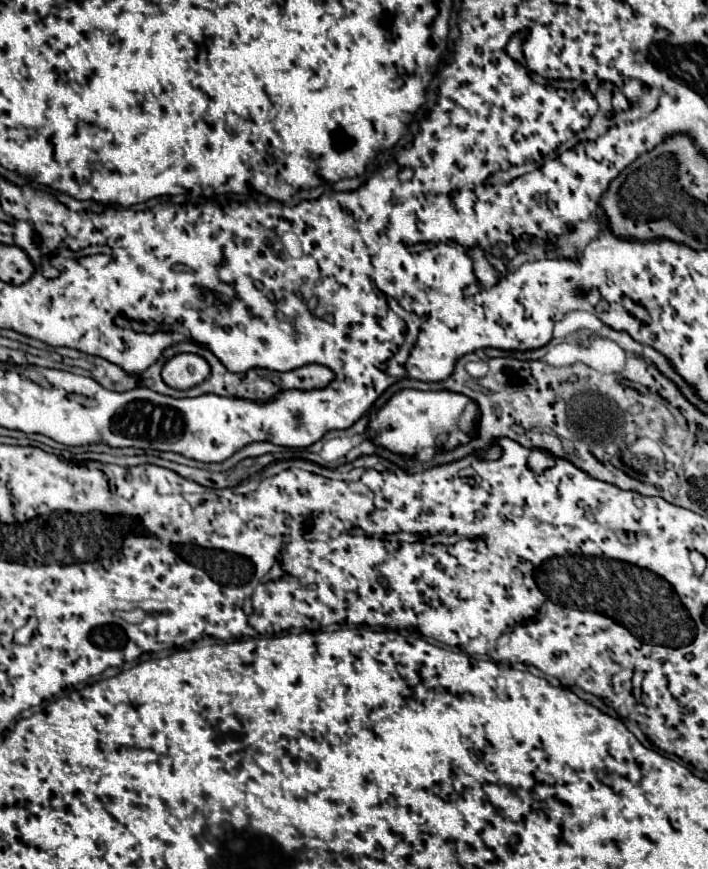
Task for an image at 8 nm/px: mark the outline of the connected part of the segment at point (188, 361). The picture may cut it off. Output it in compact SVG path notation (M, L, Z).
M179 353L163 367L163 381L173 389L191 389L209 377L207 361L195 353Z

